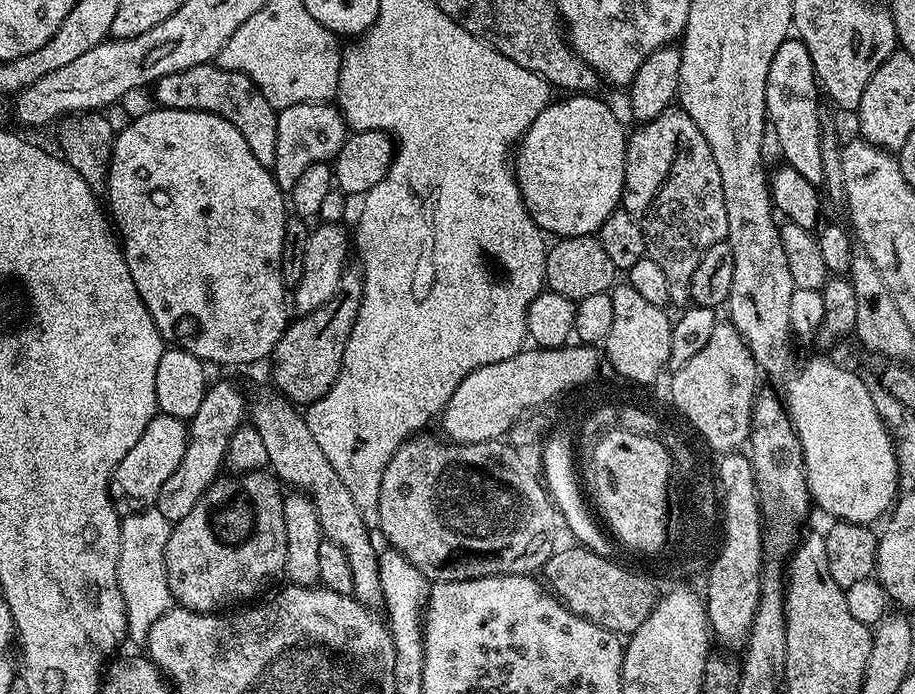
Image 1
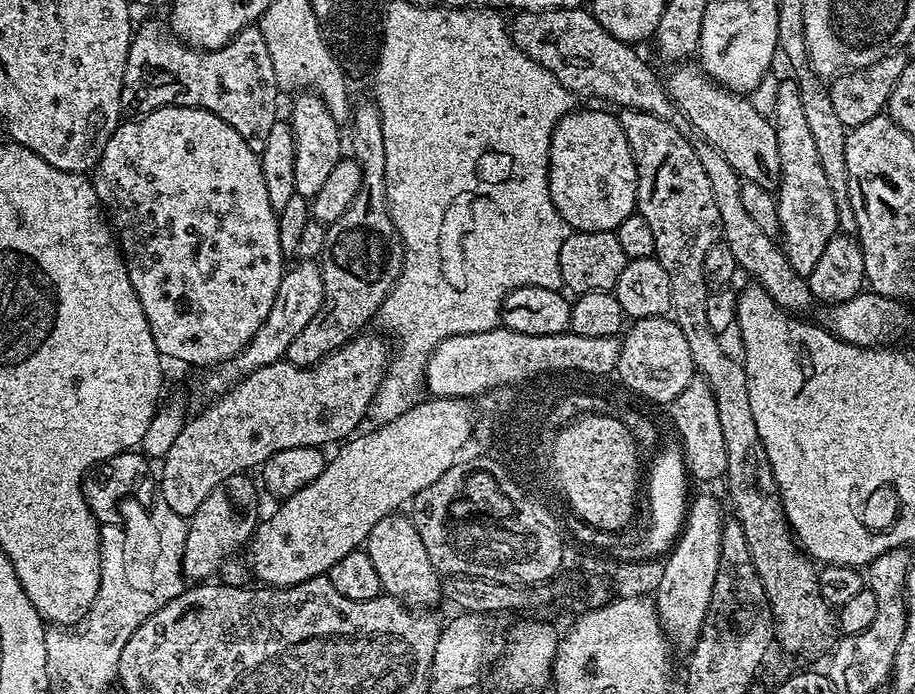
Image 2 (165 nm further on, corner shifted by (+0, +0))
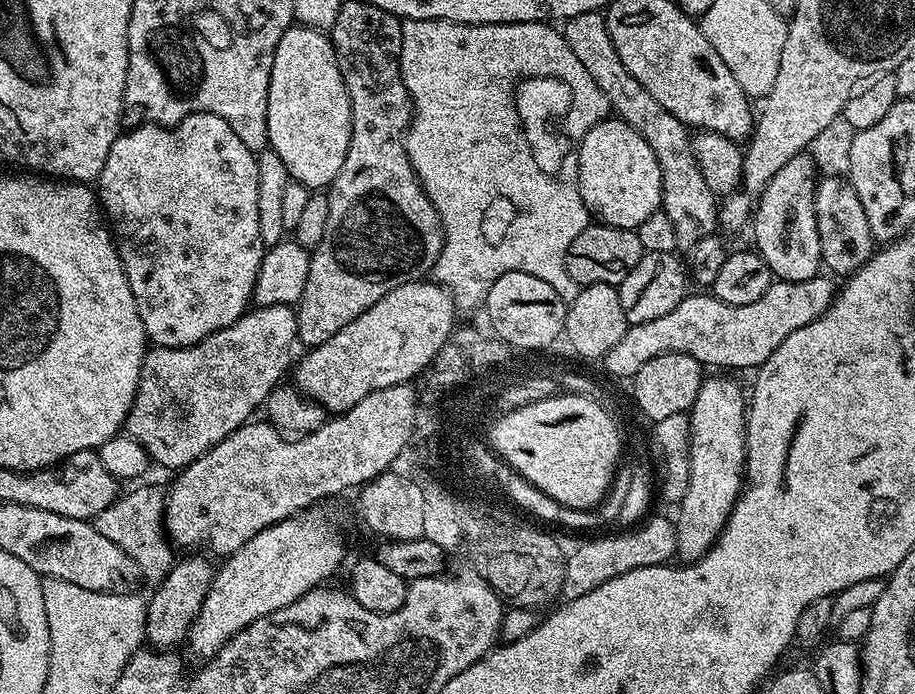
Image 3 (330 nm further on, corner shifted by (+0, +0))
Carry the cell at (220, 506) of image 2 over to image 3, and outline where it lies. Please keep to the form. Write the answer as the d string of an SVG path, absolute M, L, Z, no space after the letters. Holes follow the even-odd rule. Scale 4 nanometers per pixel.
M188 556L185 560L177 559L175 563L173 563L172 568L165 574L163 580L159 581L155 585L156 593L153 596L150 596L148 601L148 621L146 622L146 630L144 631L144 635L146 637L147 643L151 645L153 649L156 650L172 650L177 646L175 644L183 645L185 641L188 639L188 631L192 629L192 624L196 621L197 614L202 610L202 602L206 602L206 594L210 590L210 586L212 585L212 577L214 575L214 564L211 564L210 561L207 560L204 556Z

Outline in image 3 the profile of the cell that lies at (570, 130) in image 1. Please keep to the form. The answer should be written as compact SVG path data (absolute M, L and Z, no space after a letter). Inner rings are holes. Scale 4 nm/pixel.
M609 118L595 124L582 138L576 161L582 202L599 223L634 230L650 214L661 211L664 191L658 158L654 158L650 142L626 121Z

